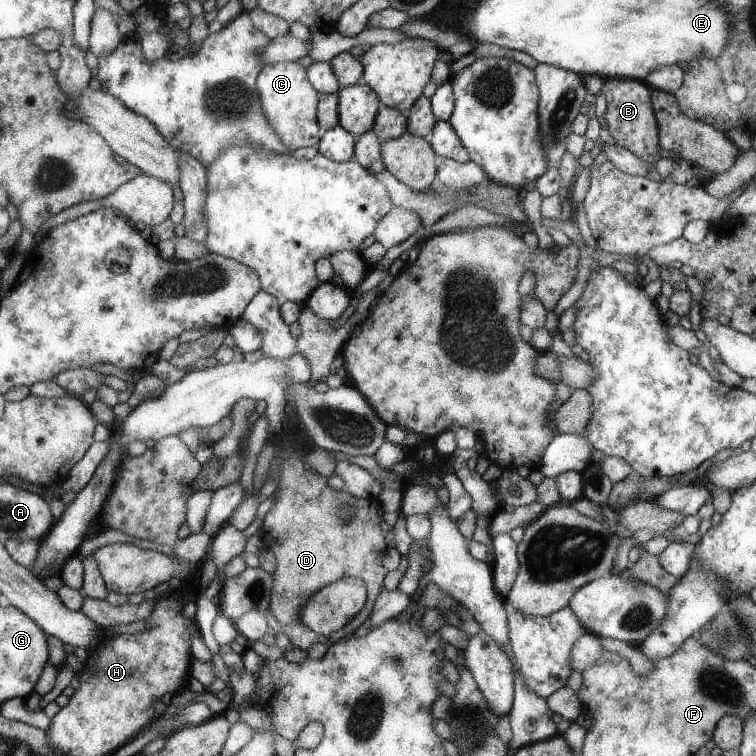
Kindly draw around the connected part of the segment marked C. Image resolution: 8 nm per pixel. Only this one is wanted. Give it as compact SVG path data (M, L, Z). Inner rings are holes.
M298 60L292 62L276 62L266 65L258 75L257 88L261 94L262 108L273 124L273 128L281 134L282 141L290 153L307 146L317 147L324 134L317 120L317 104L320 93L312 85L306 70Z

